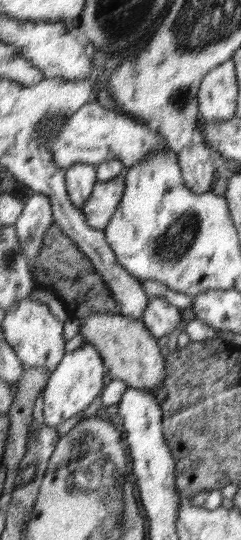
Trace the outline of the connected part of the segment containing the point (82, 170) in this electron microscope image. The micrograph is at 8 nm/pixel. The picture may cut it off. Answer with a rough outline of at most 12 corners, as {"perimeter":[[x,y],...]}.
{"perimeter":[[96,165],[65,169],[65,185],[74,208],[82,212],[94,185]]}

